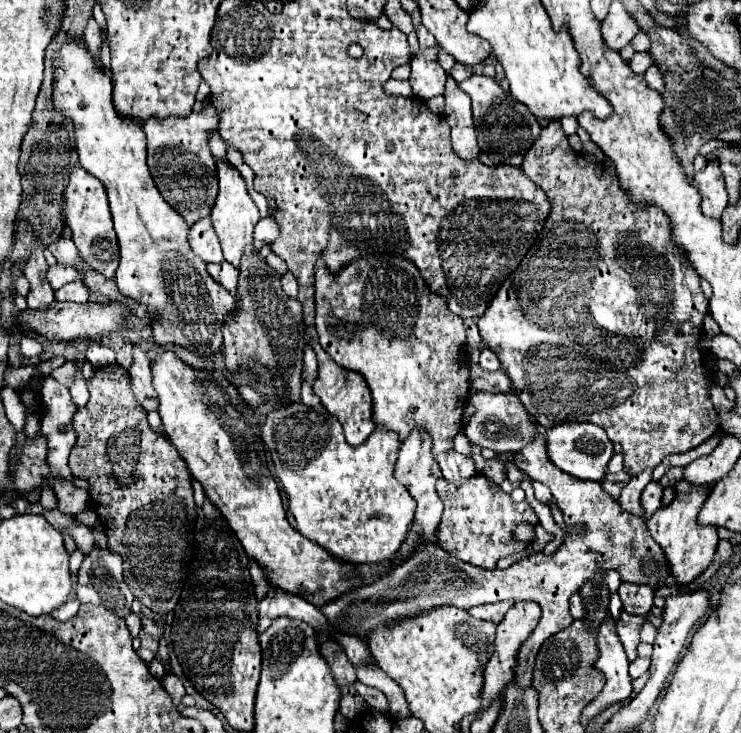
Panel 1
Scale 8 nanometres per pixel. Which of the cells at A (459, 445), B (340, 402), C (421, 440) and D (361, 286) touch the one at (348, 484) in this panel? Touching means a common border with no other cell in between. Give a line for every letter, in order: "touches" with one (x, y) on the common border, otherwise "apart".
A: apart
B: touches (342, 427)
C: touches (409, 493)
D: touches (390, 430)

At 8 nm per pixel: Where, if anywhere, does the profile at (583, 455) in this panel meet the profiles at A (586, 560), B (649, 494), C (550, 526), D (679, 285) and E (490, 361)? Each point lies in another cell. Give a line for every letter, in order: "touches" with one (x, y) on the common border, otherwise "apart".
A: touches (561, 469)
B: apart
C: apart
D: touches (585, 421)
E: apart

